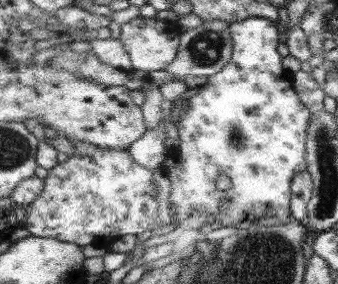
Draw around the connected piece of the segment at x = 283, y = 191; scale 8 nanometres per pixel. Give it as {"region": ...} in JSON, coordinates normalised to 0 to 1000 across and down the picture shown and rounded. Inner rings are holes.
{"region":[[[737,60],[686,81],[686,215],[651,257],[612,275],[586,327],[553,349],[553,384],[524,437],[533,507],[527,521],[503,521],[497,567],[482,585],[506,641],[500,708],[521,736],[518,799],[580,743],[642,761],[651,775],[624,775],[627,796],[663,799],[716,799],[775,764],[811,764],[825,789],[867,761],[864,637],[911,599],[905,542],[926,398],[893,363],[870,306],[870,264],[852,264],[834,229],[840,194],[822,187],[822,169],[840,162],[843,116],[828,92],[828,74],[784,60]],[[651,616],[675,623],[689,648],[669,673],[645,673],[639,658]]]}

